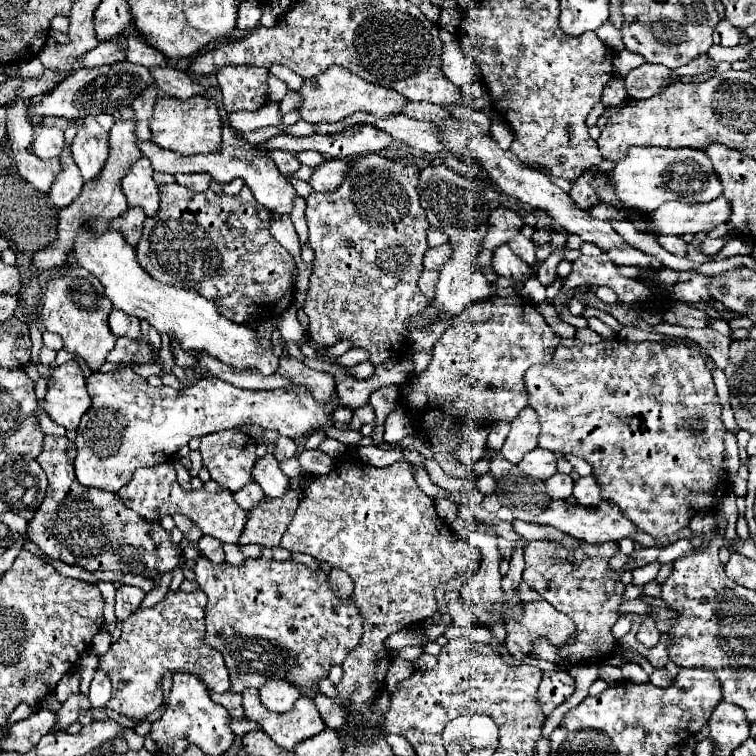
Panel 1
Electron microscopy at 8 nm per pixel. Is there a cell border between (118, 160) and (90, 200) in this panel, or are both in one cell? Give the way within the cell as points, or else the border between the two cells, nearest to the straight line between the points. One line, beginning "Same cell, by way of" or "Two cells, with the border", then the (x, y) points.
Same cell, by way of (113, 184)

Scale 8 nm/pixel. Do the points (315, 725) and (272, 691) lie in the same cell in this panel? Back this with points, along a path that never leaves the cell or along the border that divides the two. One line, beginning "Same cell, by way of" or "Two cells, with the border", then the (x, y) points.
Two cells, with the border (259, 689), (262, 705), (267, 710), (278, 713), (291, 710), (295, 702), (304, 694)

